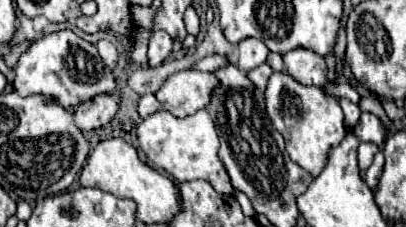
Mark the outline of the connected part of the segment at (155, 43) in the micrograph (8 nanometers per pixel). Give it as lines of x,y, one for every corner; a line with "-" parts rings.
155,31
149,41
149,65
157,67
171,55
171,37
167,31

